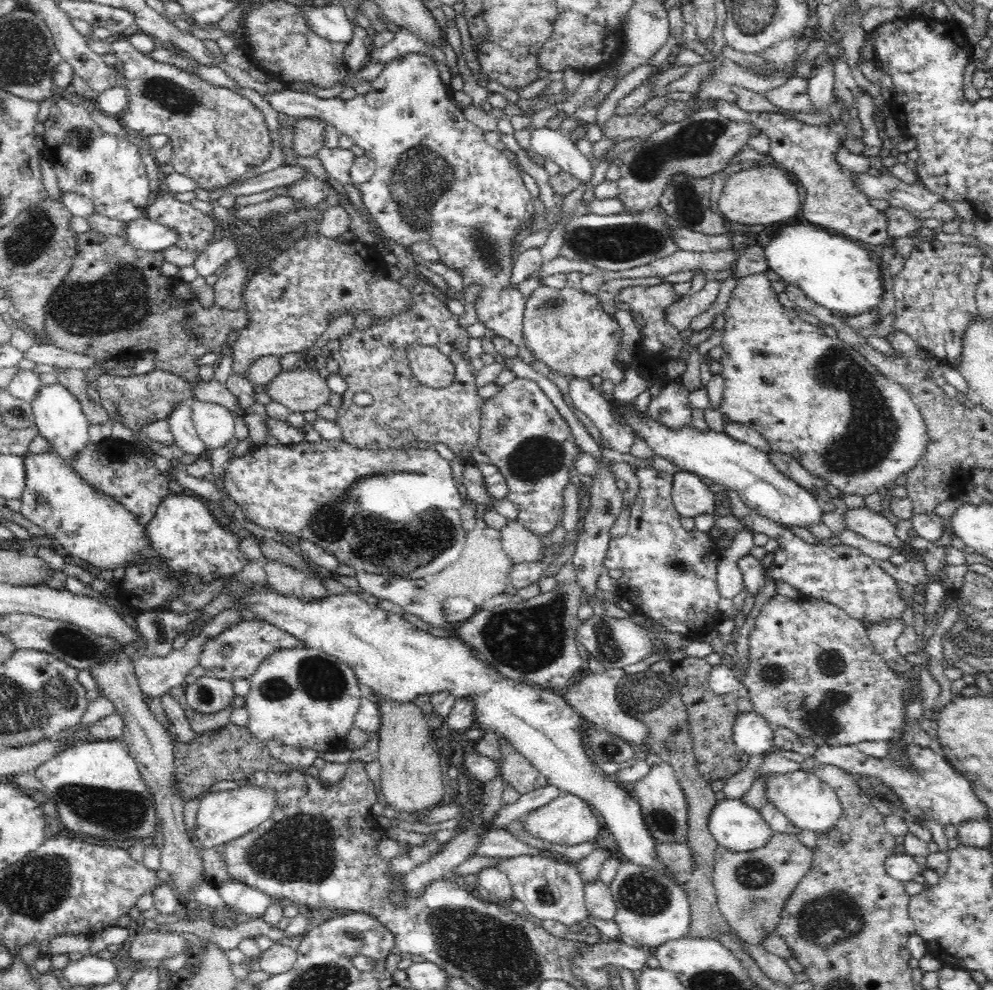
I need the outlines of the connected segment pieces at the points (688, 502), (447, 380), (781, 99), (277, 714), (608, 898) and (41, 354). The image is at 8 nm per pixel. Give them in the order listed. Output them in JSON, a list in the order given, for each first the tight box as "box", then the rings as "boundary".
[{"box":[672,469,723,518],"boundary":[[[681,469],[672,475],[672,500],[682,517],[694,518],[700,514],[714,514],[716,507],[723,502],[696,474]]]},{"box":[407,344,456,388],"boundary":[[[410,344],[407,348],[412,372],[422,385],[430,388],[446,388],[454,382],[456,367],[434,346]]]},{"box":[764,77,816,114],"boundary":[[[800,77],[790,79],[786,84],[782,84],[780,88],[768,90],[764,93],[764,98],[772,104],[780,107],[780,109],[790,110],[794,112],[816,114],[816,111],[810,103],[808,97],[808,82]]]},{"box":[244,648,362,752],"boundary":[[[316,648],[282,649],[268,656],[249,678],[251,690],[246,696],[244,708],[249,712],[247,729],[263,744],[277,742],[289,748],[310,749],[322,752],[345,747],[349,730],[354,728],[354,717],[361,709],[362,694],[358,679],[351,666],[339,658]]]},{"box":[584,880,616,920],"boundary":[[[599,880],[584,884],[584,900],[587,914],[599,920],[613,920],[616,914],[616,903],[611,888]]]},{"box":[25,343,96,372],"boundary":[[[34,343],[29,350],[25,351],[25,358],[36,364],[58,366],[59,368],[78,368],[84,372],[96,366],[94,358],[86,354],[64,350],[54,344],[38,346]]]}]

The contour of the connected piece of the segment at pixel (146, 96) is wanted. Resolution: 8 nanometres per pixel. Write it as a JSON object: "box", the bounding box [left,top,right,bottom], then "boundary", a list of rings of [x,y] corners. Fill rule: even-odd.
{"box":[85,37,273,192],"boundary":[[[85,37],[98,54],[115,54],[128,81],[128,107],[117,117],[129,133],[146,139],[164,134],[172,141],[173,170],[190,178],[198,188],[213,192],[269,160],[273,145],[260,110],[238,93],[201,80],[192,72],[162,63],[136,50],[125,37],[114,42]]]}

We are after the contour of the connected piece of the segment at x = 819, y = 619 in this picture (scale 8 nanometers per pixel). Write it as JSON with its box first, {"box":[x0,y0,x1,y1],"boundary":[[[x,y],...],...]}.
{"box":[742,594,921,748],"boundary":[[[776,594],[773,598],[770,598],[764,606],[762,606],[762,611],[758,614],[756,618],[756,626],[754,630],[750,632],[750,664],[748,664],[748,672],[746,676],[742,678],[742,684],[750,690],[748,698],[752,700],[754,704],[754,712],[758,713],[758,716],[762,716],[763,720],[766,720],[767,724],[776,730],[778,726],[786,726],[790,730],[794,730],[796,734],[804,736],[804,738],[812,738],[816,744],[817,748],[821,746],[848,746],[856,745],[858,742],[882,742],[893,740],[893,738],[900,737],[904,728],[910,722],[910,717],[908,717],[908,708],[911,704],[911,697],[916,697],[916,701],[921,701],[921,686],[919,681],[919,670],[920,665],[911,664],[911,669],[906,673],[906,671],[896,671],[892,670],[890,663],[886,662],[882,658],[881,653],[870,641],[869,635],[865,626],[862,625],[858,620],[850,617],[842,608],[830,605],[825,601],[815,601],[815,600],[799,600],[790,599],[786,596],[781,596]]]}

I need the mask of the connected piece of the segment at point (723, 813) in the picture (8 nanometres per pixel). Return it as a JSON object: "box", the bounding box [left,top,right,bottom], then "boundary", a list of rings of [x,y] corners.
{"box":[709,798,774,852],"boundary":[[[723,798],[709,816],[710,835],[730,852],[750,852],[764,846],[774,832],[756,810],[740,799]]]}

